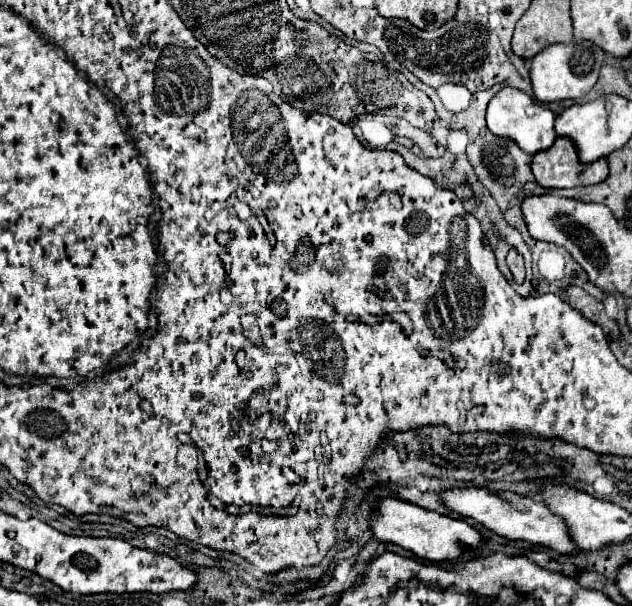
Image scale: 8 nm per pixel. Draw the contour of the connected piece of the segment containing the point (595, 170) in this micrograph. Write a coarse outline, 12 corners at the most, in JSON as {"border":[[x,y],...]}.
{"border":[[560,137],[534,155],[532,173],[546,189],[602,183],[606,159],[580,163]]}

